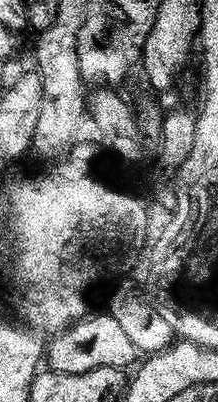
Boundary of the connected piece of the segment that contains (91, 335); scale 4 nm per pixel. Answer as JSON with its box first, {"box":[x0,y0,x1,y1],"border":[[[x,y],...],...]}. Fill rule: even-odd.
{"box":[45,311,137,373],"border":[[[110,311],[92,312],[72,325],[66,325],[54,334],[52,341],[45,345],[45,361],[56,373],[80,373],[81,371],[93,371],[97,367],[113,367],[126,370],[127,365],[136,364],[137,350],[133,342],[125,335],[121,323],[113,319]]]}

